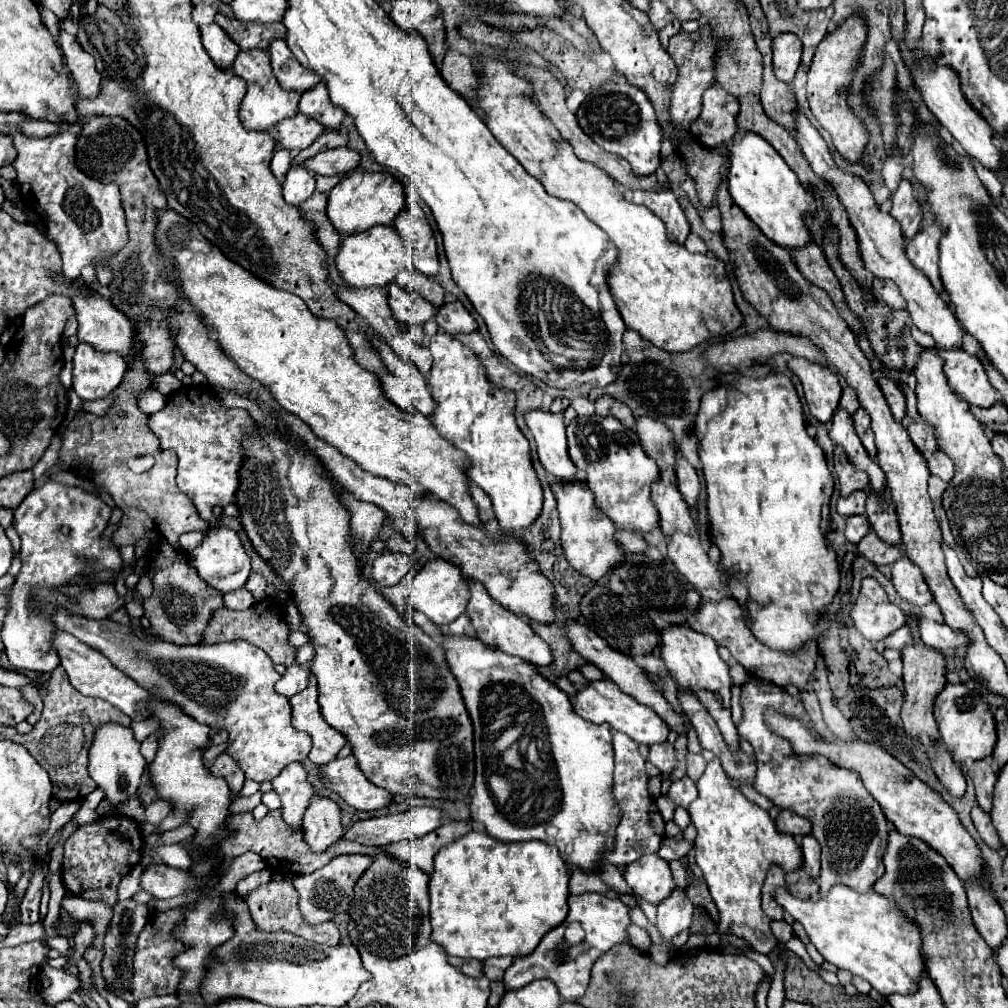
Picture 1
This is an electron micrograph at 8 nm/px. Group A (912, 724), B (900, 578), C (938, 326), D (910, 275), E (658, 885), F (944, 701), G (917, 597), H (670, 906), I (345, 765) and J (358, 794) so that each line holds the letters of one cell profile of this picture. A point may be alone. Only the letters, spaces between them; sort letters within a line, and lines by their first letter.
A
B G
C D
E
F
H
I J

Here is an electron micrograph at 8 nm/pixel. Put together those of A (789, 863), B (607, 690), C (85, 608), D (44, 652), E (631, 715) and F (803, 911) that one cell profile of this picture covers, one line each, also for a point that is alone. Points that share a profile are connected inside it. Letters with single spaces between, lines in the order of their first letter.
A
B E
C D
F

